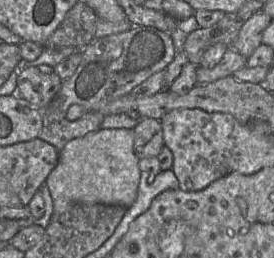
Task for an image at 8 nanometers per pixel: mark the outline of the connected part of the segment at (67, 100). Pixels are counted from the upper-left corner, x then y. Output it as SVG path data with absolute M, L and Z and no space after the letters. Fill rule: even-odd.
M135 25L127 31L94 39L82 50L68 56L67 59L77 66L74 74L62 82L60 90L47 107L43 109L36 108L41 112L43 122L38 138L48 142L60 151L70 140L83 137L89 132L100 129L105 116L96 110L95 106L107 104L129 94L151 75L165 70L177 52L173 39L168 33L149 26ZM74 104L82 105L87 109L87 112L80 119L70 121L67 118L67 110Z

